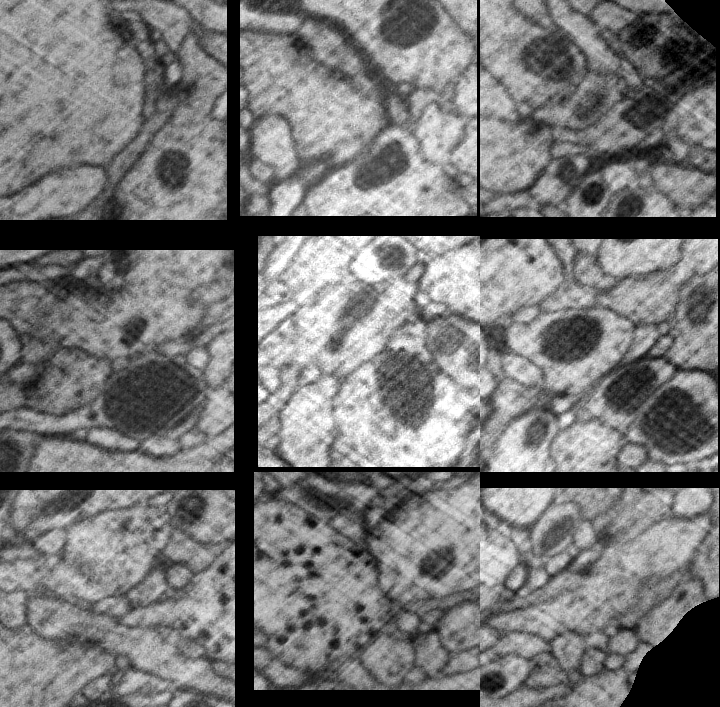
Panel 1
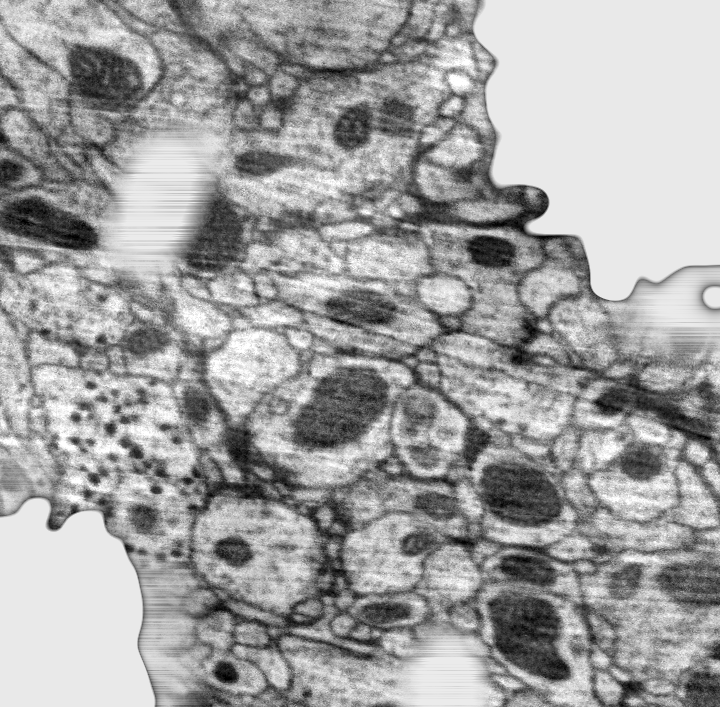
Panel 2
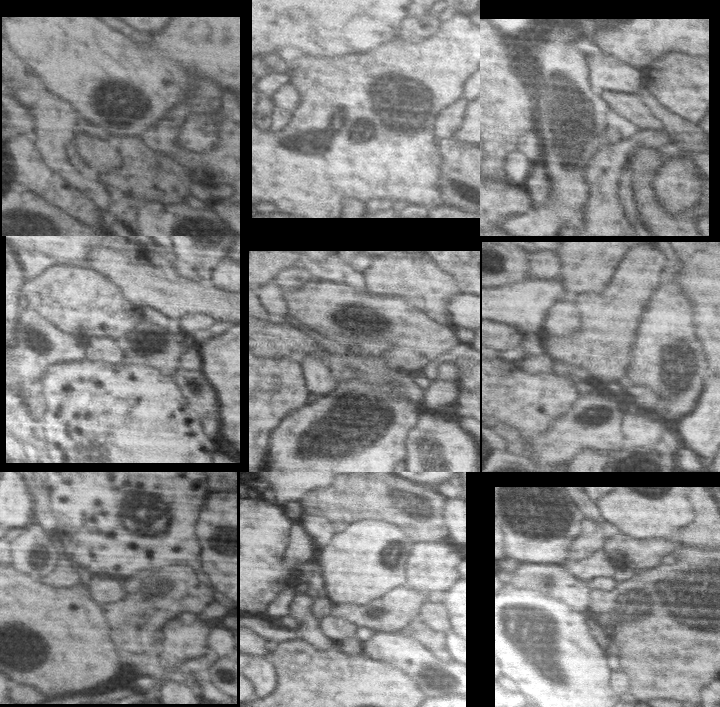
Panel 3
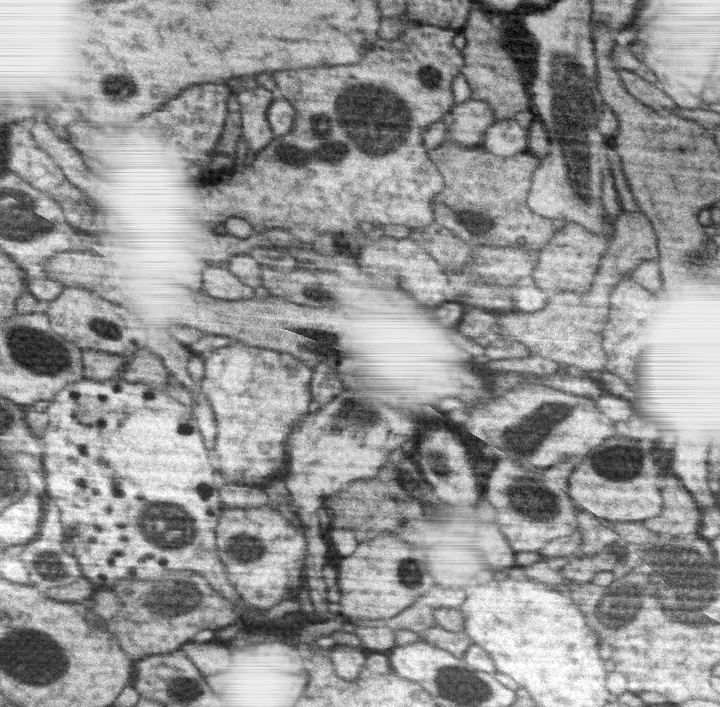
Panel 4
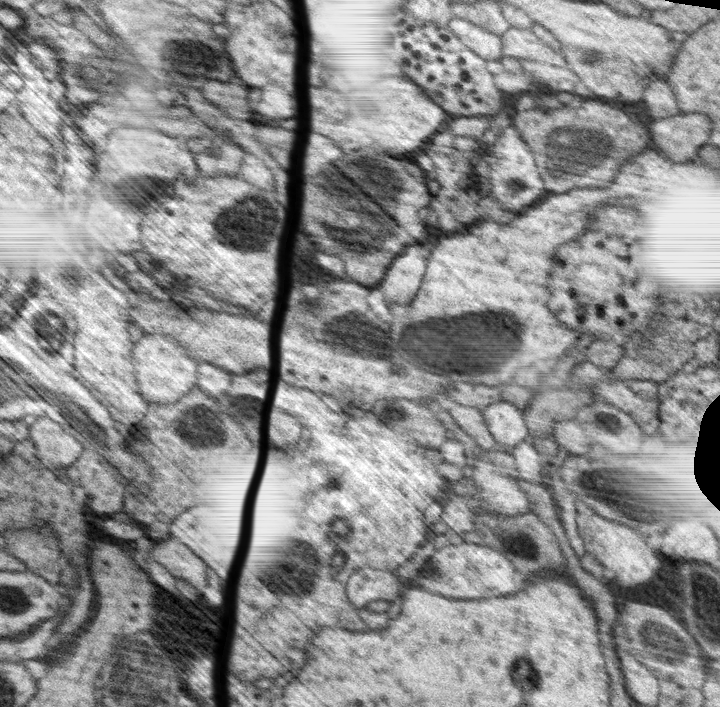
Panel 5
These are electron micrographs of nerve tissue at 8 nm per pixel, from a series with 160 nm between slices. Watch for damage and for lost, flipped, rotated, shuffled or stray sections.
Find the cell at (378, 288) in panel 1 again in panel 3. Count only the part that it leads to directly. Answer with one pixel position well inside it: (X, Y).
(343, 314)

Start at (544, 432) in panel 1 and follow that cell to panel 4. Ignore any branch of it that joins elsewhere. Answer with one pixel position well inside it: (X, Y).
(385, 576)

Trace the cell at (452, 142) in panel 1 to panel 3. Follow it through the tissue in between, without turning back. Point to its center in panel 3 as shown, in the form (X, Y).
(524, 305)

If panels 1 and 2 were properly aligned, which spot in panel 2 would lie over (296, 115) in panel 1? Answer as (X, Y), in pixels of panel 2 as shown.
(475, 159)

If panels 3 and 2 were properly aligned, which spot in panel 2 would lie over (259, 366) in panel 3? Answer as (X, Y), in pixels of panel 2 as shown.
(250, 351)

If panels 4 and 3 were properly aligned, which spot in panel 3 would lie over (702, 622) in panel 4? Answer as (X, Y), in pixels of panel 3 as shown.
(705, 631)

